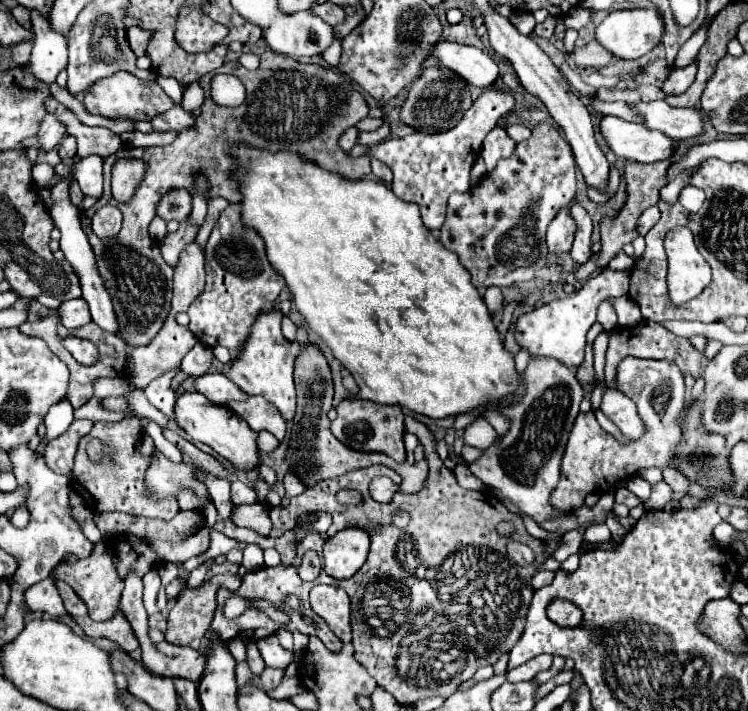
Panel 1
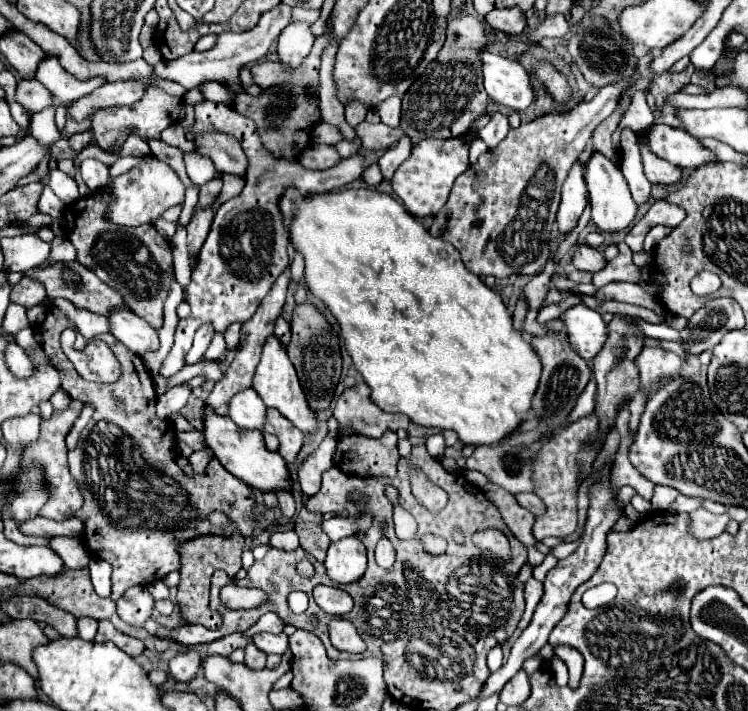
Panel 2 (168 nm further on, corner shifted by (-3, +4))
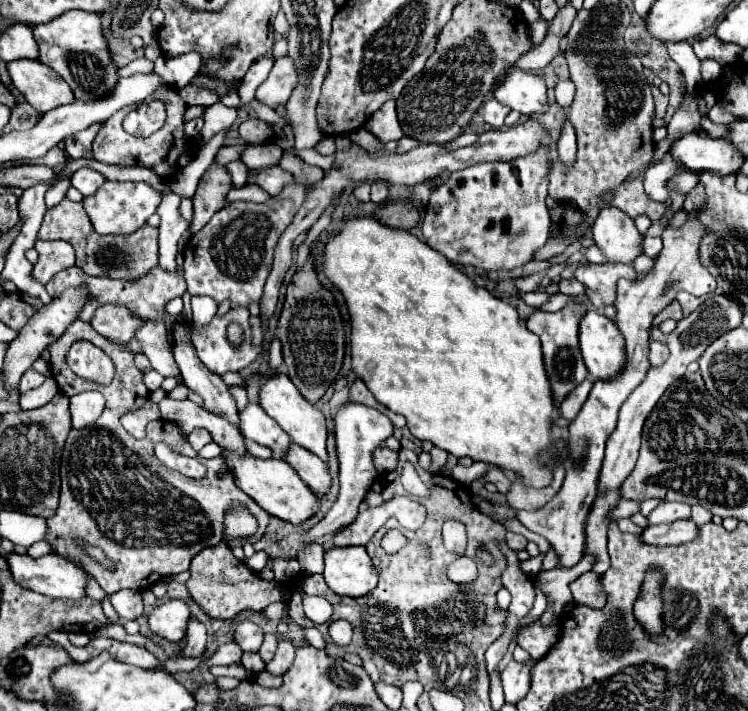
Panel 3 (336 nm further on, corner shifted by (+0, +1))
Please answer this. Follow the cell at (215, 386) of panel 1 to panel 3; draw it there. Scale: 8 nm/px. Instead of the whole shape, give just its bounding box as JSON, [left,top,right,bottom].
[238,402,290,458]

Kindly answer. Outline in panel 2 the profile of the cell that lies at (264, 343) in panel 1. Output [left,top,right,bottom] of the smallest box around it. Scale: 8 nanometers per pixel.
[253,335,317,433]

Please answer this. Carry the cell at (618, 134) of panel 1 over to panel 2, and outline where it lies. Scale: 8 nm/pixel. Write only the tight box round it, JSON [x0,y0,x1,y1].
[645,125,717,169]

